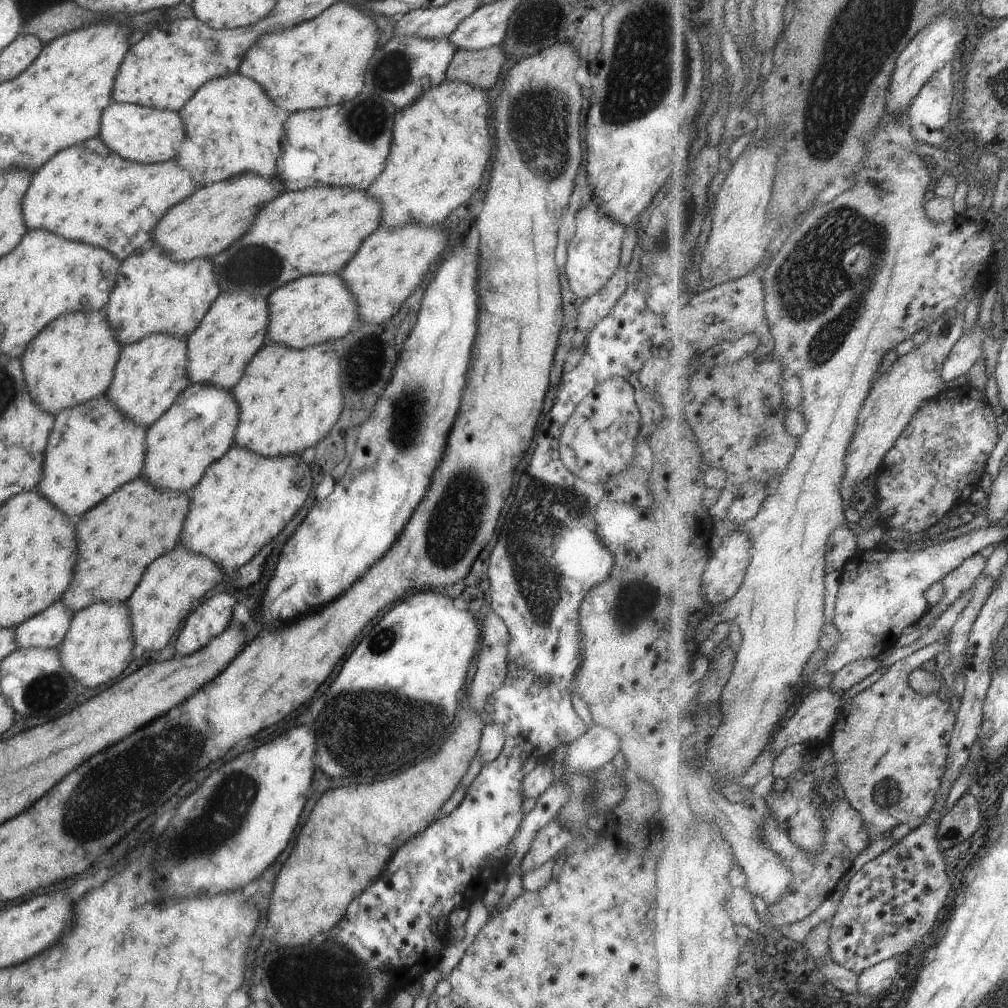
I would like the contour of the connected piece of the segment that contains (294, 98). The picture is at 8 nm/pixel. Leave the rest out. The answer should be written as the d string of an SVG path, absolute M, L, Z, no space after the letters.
M335 1L317 16L298 25L259 35L244 52L238 71L244 77L255 80L271 96L271 100L287 112L347 102L363 88L364 72L376 49L377 35L377 27L367 14L363 14L363 11L350 3Z

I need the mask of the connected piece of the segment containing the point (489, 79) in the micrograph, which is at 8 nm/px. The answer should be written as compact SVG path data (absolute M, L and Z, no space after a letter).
M498 44L479 50L457 49L444 72L444 78L479 87L486 92L497 82L503 60L503 51Z

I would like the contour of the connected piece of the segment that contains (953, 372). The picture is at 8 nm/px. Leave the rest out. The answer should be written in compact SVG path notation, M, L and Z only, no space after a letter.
M977 326L971 332L963 335L954 350L943 365L942 379L947 382L969 374L973 364L983 356L983 330Z

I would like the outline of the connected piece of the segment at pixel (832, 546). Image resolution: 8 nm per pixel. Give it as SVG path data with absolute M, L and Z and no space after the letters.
M841 525L831 533L826 562L841 572L857 552L857 536L852 526Z

